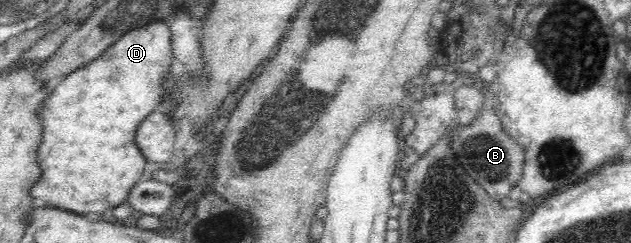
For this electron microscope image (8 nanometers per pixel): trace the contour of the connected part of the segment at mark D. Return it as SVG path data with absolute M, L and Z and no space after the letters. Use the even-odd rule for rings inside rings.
M150 19L141 26L126 30L102 55L66 75L47 93L37 111L42 127L40 147L36 153L41 174L30 187L32 198L43 199L48 206L82 216L89 213L102 215L124 202L131 186L145 177L148 163L140 150L134 147L134 129L152 111L152 107L160 103L161 85L158 85L158 77L170 72L171 65L175 63L170 61L173 55L168 25L164 19Z

